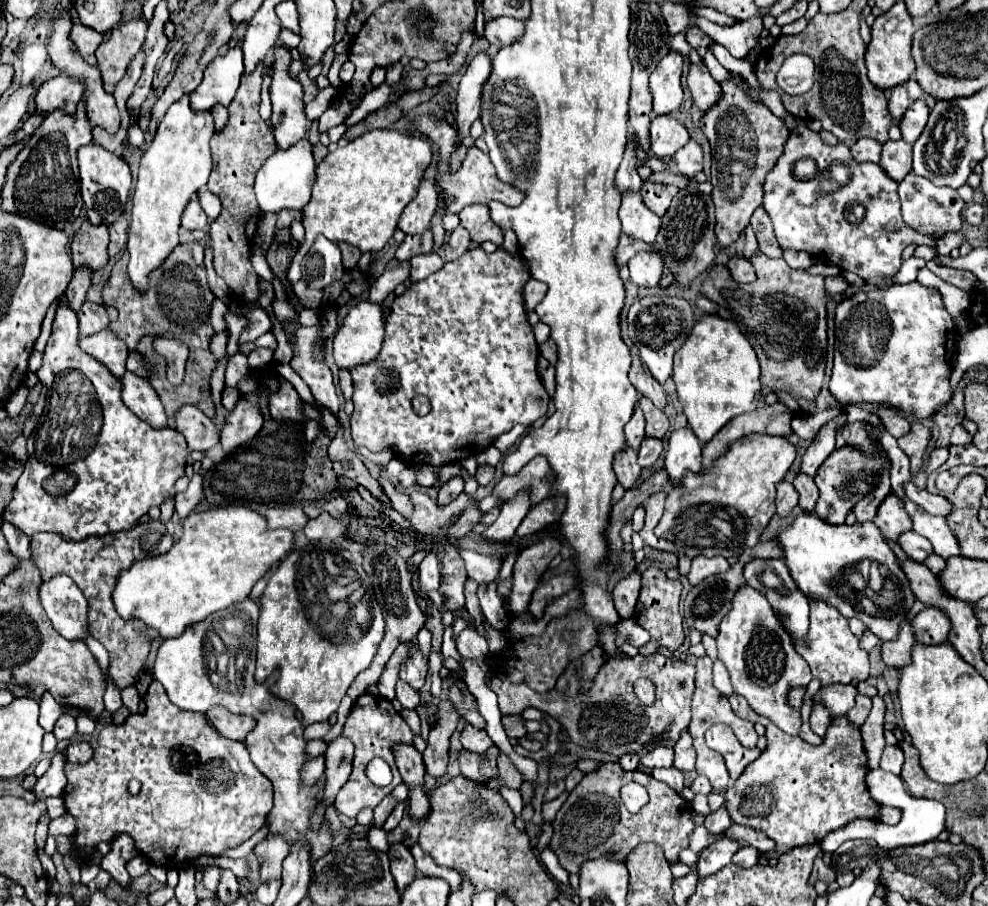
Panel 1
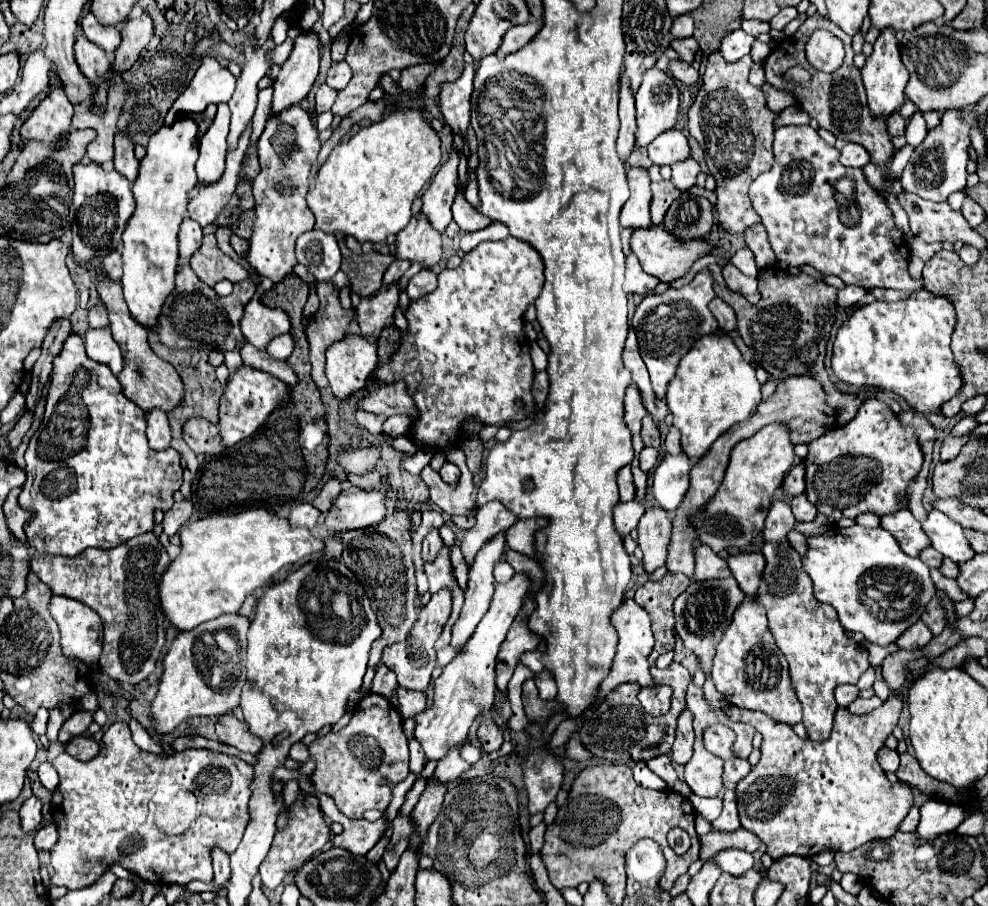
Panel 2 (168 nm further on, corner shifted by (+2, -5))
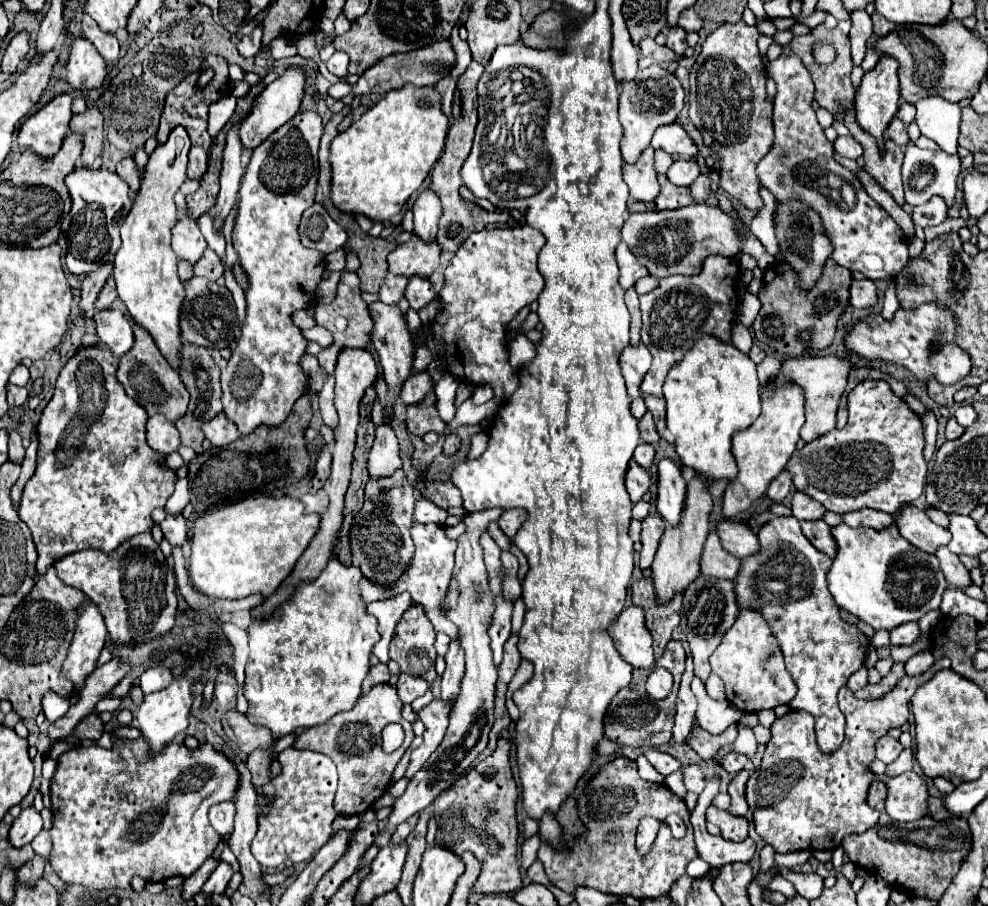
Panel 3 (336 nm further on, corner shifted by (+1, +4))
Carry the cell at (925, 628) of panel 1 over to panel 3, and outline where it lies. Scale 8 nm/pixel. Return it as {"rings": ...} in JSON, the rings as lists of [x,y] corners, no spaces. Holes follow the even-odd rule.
{"rings":[[[903,623],[903,627],[895,627],[891,631],[891,645],[911,645],[919,637],[919,625],[917,623]]]}

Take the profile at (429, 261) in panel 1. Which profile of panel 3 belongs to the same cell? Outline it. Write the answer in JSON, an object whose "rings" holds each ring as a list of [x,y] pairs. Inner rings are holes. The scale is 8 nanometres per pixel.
{"rings":[[[413,277],[413,279],[409,279],[405,297],[407,297],[411,309],[419,311],[421,307],[425,307],[427,303],[431,303],[435,299],[435,291],[433,291],[431,281],[427,281],[423,277]]]}

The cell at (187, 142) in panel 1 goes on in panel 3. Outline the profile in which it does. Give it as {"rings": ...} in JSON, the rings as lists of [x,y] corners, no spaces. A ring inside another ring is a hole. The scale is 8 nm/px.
{"rings":[[[175,127],[167,139],[167,143],[159,145],[153,155],[149,157],[145,177],[141,179],[139,195],[123,221],[121,227],[121,247],[113,259],[113,277],[117,283],[119,299],[125,303],[131,319],[143,327],[157,343],[159,351],[171,363],[175,371],[181,367],[181,331],[179,331],[179,313],[185,299],[185,287],[177,275],[177,261],[185,259],[195,265],[201,259],[207,243],[199,225],[185,217],[177,223],[177,209],[175,209],[175,193],[179,191],[181,183],[187,179],[187,153],[191,141],[183,127]],[[177,223],[177,225],[175,225]],[[175,225],[175,227],[173,227]],[[171,229],[173,229],[173,245],[171,245]],[[173,247],[173,249],[171,249]],[[177,257],[179,259],[177,259]]]}

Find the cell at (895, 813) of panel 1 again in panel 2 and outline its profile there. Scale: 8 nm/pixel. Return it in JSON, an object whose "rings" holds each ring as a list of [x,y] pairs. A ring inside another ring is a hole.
{"rings":[[[912,806],[910,812],[908,812],[908,816],[902,820],[900,830],[902,830],[902,832],[912,832],[912,830],[916,828],[916,824],[918,824],[918,818],[920,818],[920,814],[918,814],[918,806]]]}

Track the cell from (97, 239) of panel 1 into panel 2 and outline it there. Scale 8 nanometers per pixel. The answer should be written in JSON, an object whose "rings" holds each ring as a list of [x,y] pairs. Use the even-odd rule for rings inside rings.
{"rings":[[[94,256],[94,260],[90,260],[92,272],[94,272],[94,282],[96,282],[96,290],[98,290],[98,298],[100,302],[104,302],[106,310],[108,310],[108,318],[110,318],[110,332],[114,336],[114,340],[122,346],[124,352],[124,368],[118,374],[118,380],[122,384],[122,392],[126,398],[130,398],[134,404],[138,404],[142,410],[152,410],[152,408],[160,408],[164,412],[172,410],[174,406],[180,404],[182,400],[182,380],[178,376],[178,372],[174,370],[172,364],[164,362],[162,358],[158,358],[150,346],[148,346],[148,330],[144,330],[132,316],[130,310],[126,306],[126,300],[122,296],[122,288],[118,282],[106,280],[106,276],[102,276],[100,268],[102,268],[102,260],[98,260],[98,256]]]}

